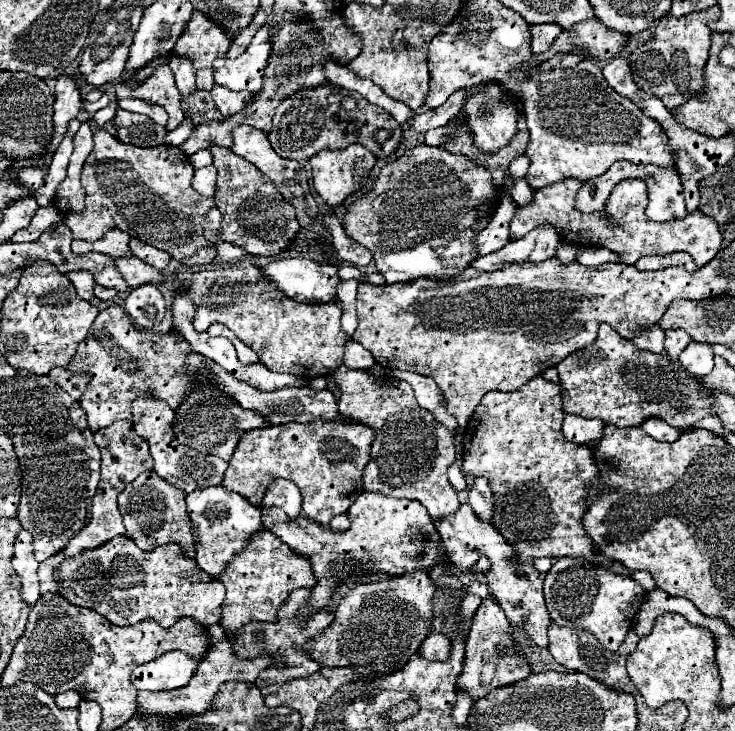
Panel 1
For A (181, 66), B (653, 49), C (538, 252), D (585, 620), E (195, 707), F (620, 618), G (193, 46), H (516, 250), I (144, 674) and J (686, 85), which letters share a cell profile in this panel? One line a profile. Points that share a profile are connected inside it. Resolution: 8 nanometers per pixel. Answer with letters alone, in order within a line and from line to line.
A
B J
C H
D F
E
G
I

